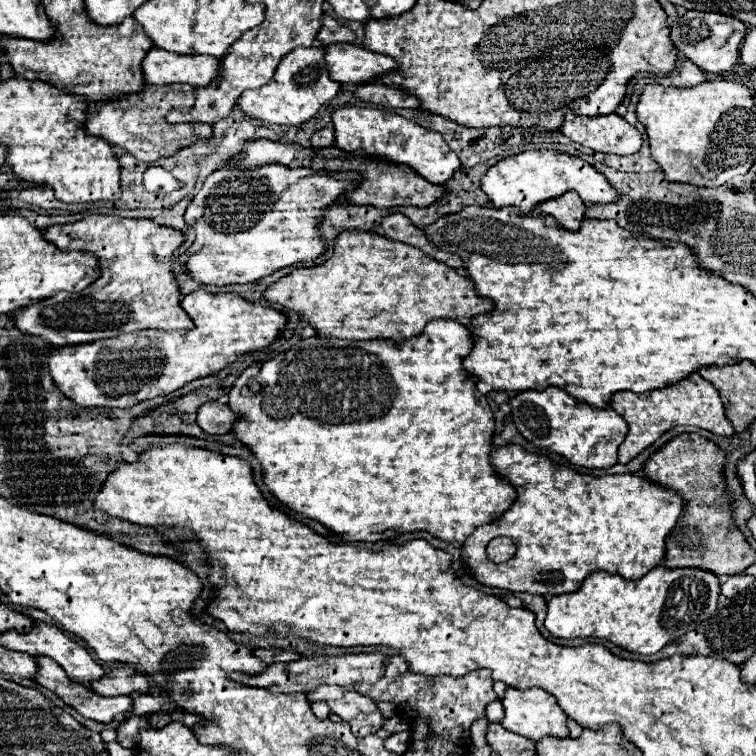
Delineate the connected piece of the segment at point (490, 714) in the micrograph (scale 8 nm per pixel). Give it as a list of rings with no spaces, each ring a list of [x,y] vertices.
[[[494,700],[486,706],[486,718],[490,722],[500,722],[500,718],[504,716],[504,708],[502,708],[502,702],[500,700]]]

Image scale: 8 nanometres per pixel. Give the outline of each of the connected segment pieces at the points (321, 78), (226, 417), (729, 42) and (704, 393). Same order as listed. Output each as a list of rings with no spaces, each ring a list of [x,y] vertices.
[[[310,46],[310,48],[294,48],[290,54],[286,54],[274,74],[274,78],[264,84],[258,90],[246,90],[238,106],[256,120],[264,120],[268,124],[282,124],[282,126],[298,126],[306,120],[310,120],[322,104],[336,98],[342,84],[334,82],[330,78],[330,72],[326,70],[324,62],[326,46]]]
[[[206,402],[198,410],[198,426],[208,434],[228,434],[236,422],[236,414],[224,402]]]
[[[688,10],[684,16],[674,20],[670,30],[672,30],[670,36],[672,36],[674,46],[688,60],[692,60],[700,70],[704,70],[704,72],[728,72],[738,62],[740,46],[742,46],[746,32],[748,32],[748,26],[732,16],[726,16],[726,14]]]
[[[692,374],[690,378],[678,382],[676,386],[666,386],[660,390],[652,390],[646,394],[632,394],[632,392],[618,392],[614,394],[610,408],[614,408],[630,426],[626,440],[618,450],[618,462],[628,464],[640,452],[644,452],[650,444],[654,444],[666,430],[674,426],[696,426],[708,430],[716,436],[732,436],[734,428],[726,418],[724,404],[720,400],[718,390],[704,380],[700,374]]]

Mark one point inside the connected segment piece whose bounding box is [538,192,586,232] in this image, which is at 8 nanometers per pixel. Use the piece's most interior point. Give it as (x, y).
(569, 210)

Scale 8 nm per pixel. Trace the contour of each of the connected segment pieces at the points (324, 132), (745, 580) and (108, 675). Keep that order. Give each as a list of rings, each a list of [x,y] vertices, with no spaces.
[[[320,128],[320,130],[316,130],[314,134],[312,134],[312,138],[310,138],[310,144],[314,146],[314,148],[326,148],[326,146],[330,146],[334,142],[334,130],[330,130],[330,128]]]
[[[746,574],[728,576],[728,578],[722,582],[722,596],[732,598],[732,596],[736,596],[740,590],[744,590],[746,586],[750,586],[752,582],[754,582],[754,578],[752,578],[752,576],[746,576]]]
[[[116,668],[106,670],[102,678],[90,684],[90,688],[102,696],[120,696],[132,692],[148,692],[148,682],[144,674],[138,674],[132,668]]]

